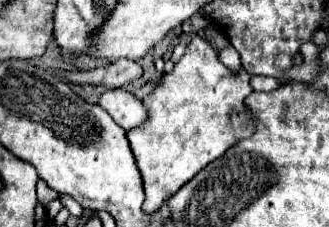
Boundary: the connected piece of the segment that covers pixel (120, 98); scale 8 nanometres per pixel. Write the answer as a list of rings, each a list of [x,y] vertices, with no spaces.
[[[105,90],[99,96],[97,106],[107,110],[111,114],[111,118],[123,130],[131,130],[131,128],[139,126],[141,122],[145,122],[145,118],[147,118],[145,108],[141,106],[141,100],[137,100],[133,94],[129,94],[125,90]]]

